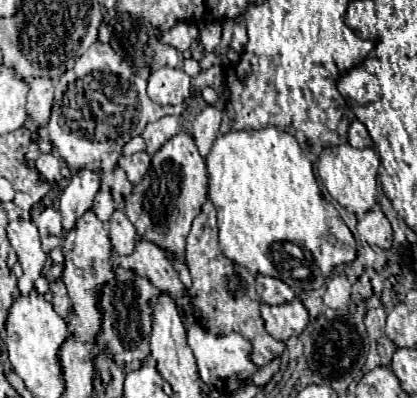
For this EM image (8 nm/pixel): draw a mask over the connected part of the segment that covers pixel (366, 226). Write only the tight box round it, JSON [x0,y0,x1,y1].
[357,208,393,248]

